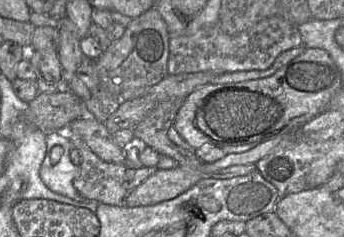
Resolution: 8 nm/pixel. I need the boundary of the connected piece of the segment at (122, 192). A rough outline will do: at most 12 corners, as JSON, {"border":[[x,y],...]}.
{"border":[[81,137],[74,187],[86,199],[121,205],[125,164],[103,161]]}

